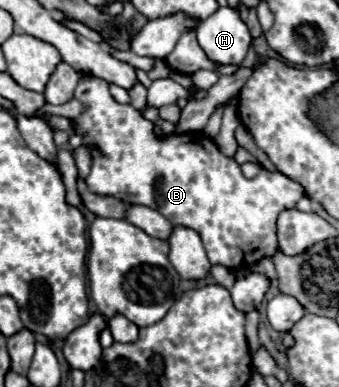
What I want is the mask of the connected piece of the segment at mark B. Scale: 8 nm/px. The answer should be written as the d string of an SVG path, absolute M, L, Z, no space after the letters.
M82 75L74 97L86 105L86 111L76 119L52 117L52 125L56 129L76 127L78 133L84 133L84 145L94 145L94 165L90 175L86 177L86 185L92 193L112 195L132 205L146 205L162 213L174 227L190 227L194 229L208 253L212 265L224 265L226 269L252 269L260 259L274 257L278 251L276 245L276 217L284 209L294 209L298 199L304 195L302 185L284 177L280 171L266 171L260 167L260 173L254 179L246 179L242 175L240 165L220 153L214 141L210 141L204 133L172 133L168 137L154 135L154 123L146 121L132 105L120 105L108 91L108 83L104 79Z

